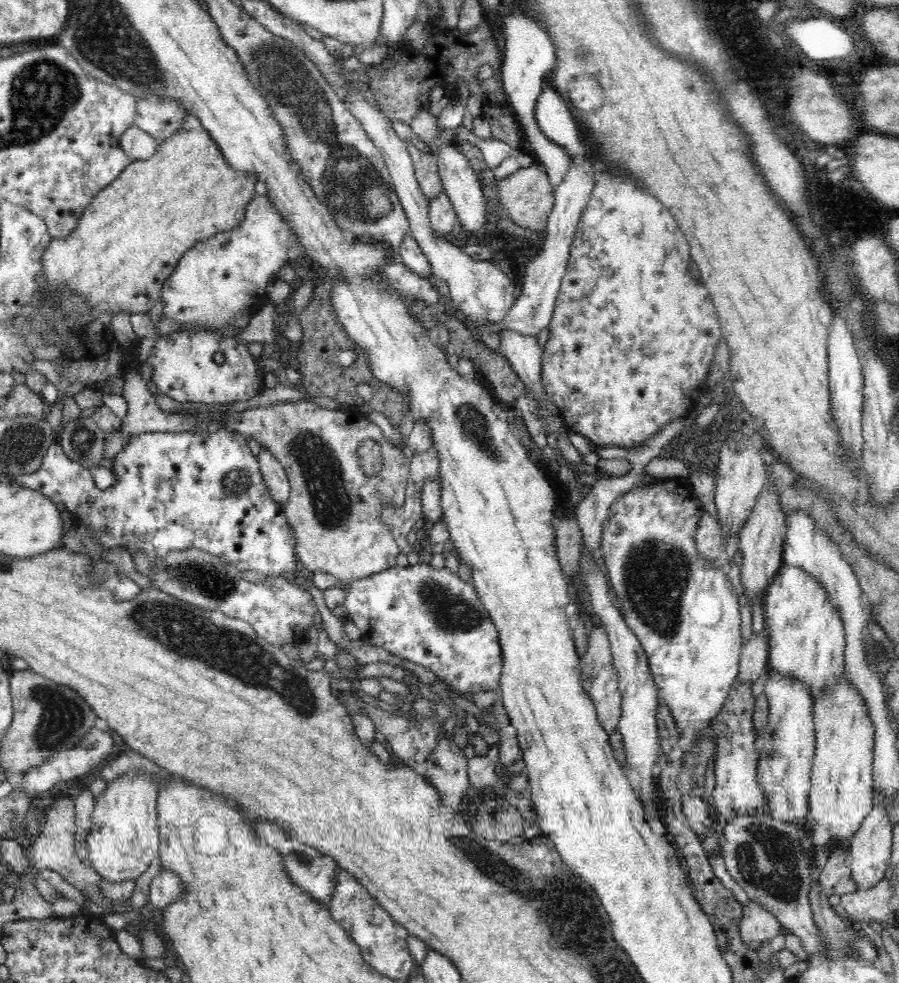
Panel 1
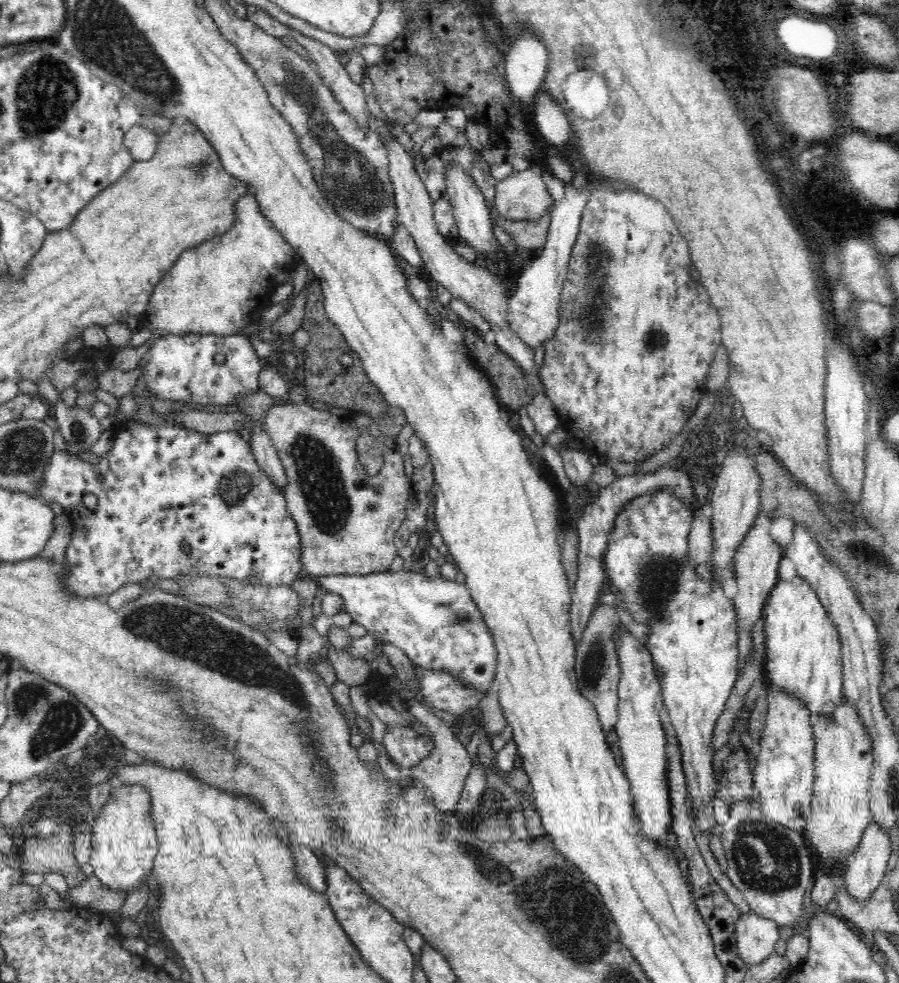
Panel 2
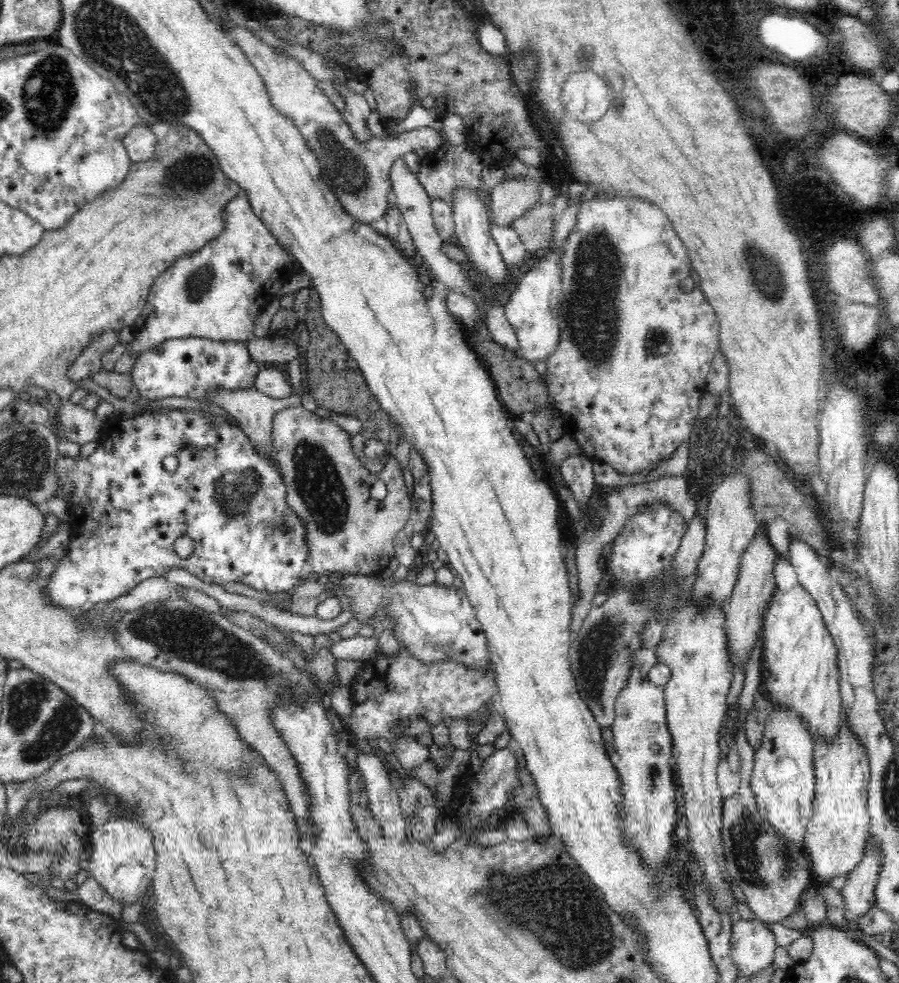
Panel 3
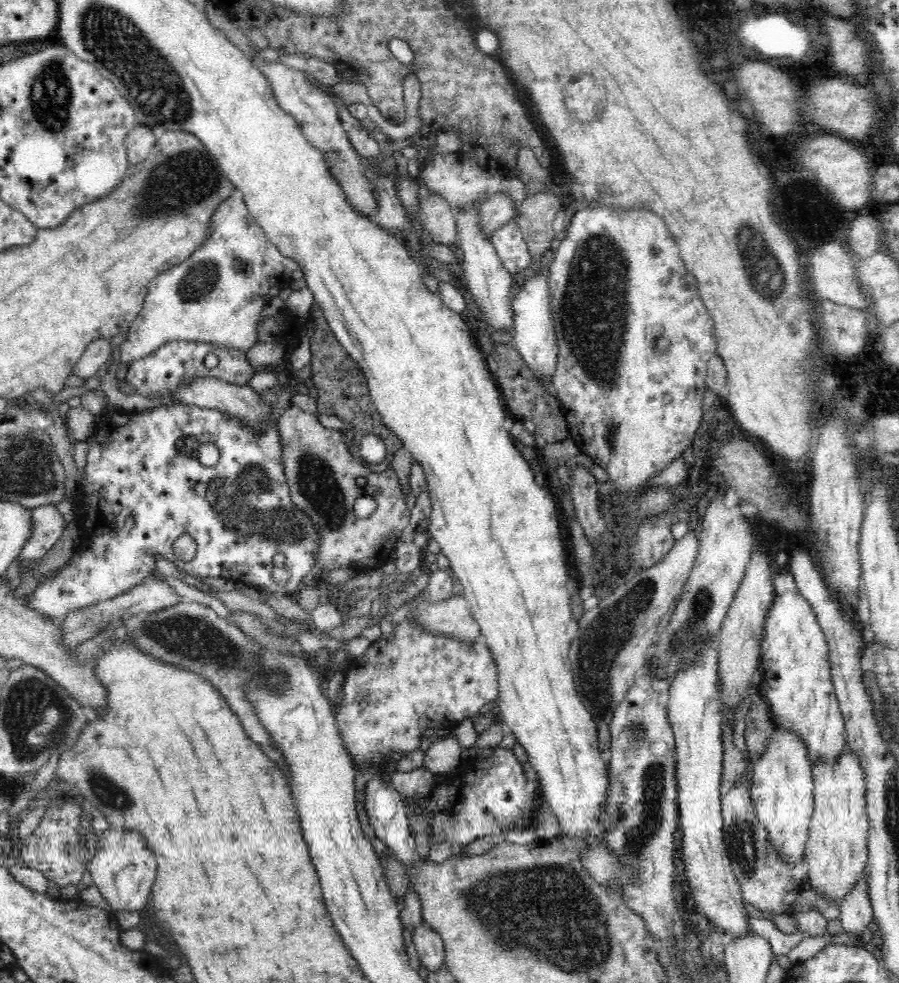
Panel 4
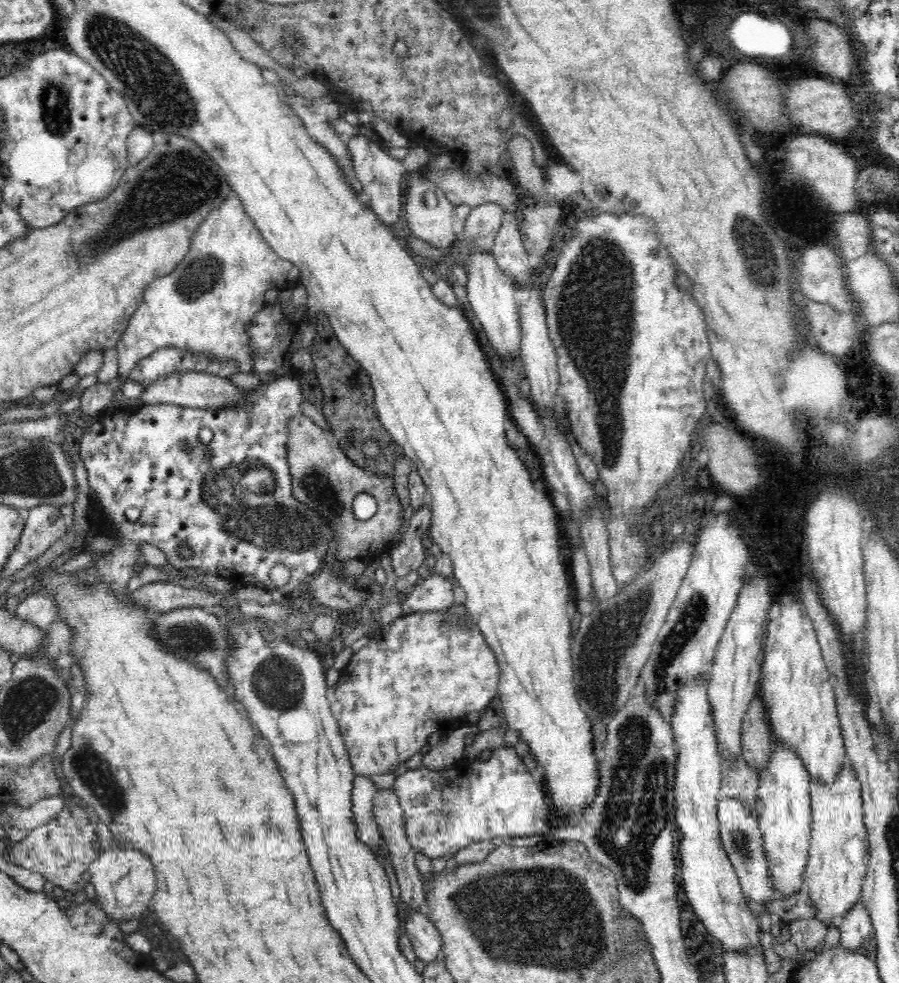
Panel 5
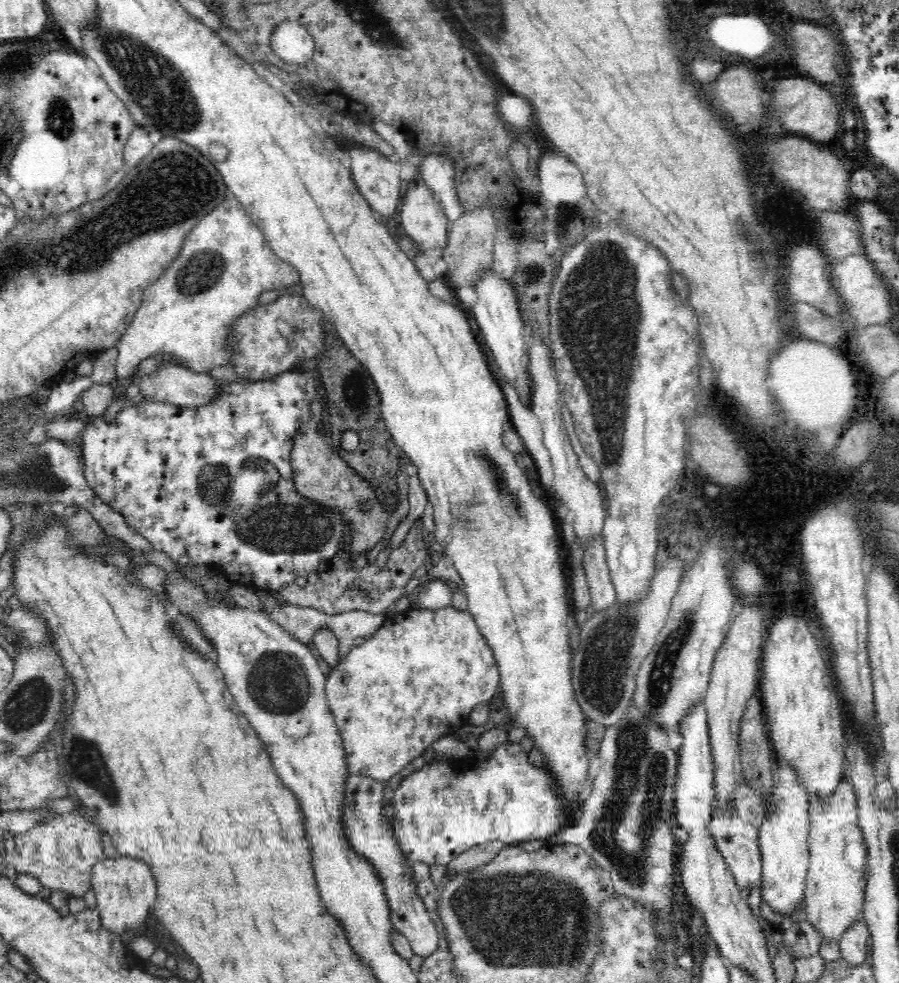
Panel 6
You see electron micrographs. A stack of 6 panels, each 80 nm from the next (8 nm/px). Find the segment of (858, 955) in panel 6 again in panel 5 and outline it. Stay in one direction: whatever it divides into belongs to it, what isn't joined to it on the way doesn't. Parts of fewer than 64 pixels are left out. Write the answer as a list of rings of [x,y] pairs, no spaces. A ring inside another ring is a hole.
[[[856,903],[843,918],[839,926],[841,932],[839,946],[851,953],[864,952],[866,940],[872,936],[873,928],[864,904]]]

